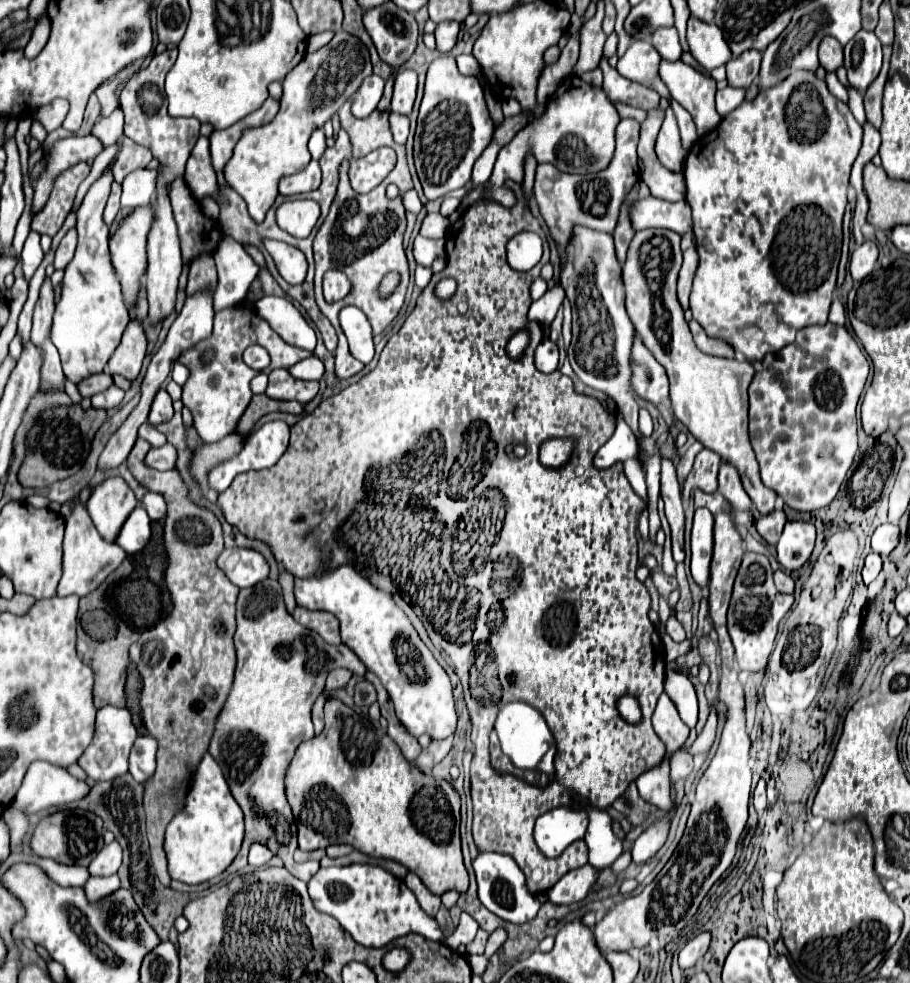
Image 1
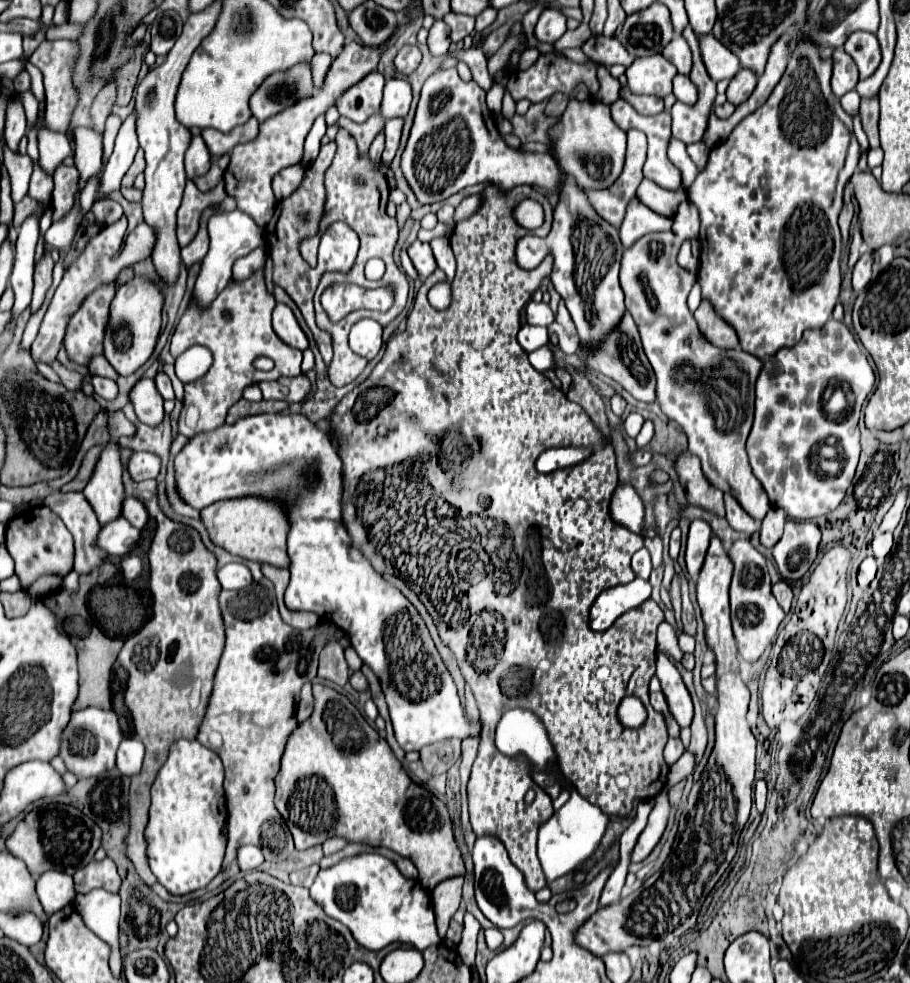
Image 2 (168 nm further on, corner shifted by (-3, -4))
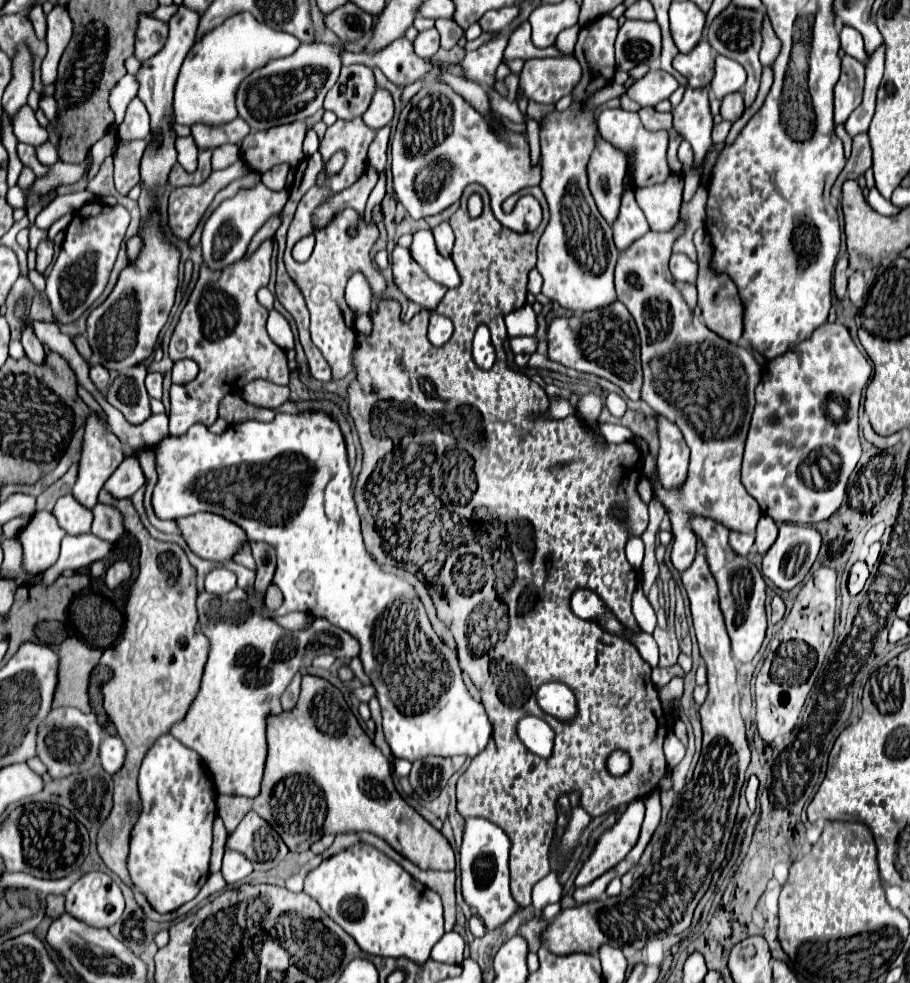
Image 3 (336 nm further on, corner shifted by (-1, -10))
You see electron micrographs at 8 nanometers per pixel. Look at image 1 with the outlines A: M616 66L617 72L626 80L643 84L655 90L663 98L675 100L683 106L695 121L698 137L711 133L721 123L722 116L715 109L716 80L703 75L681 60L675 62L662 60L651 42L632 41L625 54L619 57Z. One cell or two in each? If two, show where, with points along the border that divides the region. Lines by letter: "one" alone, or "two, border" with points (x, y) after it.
A: two, border (662, 60), (659, 63), (658, 74), (666, 86), (670, 98)

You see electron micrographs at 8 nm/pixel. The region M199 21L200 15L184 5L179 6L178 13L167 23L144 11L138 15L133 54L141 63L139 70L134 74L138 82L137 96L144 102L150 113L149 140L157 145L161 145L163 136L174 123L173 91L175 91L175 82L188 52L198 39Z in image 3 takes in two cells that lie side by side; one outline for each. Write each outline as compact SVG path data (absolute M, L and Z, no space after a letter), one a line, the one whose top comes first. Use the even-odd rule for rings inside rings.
M180 5L178 13L167 22L168 37L164 47L148 60L143 60L139 70L134 74L138 82L137 96L144 102L148 113L150 113L149 140L157 145L161 145L163 136L174 123L173 91L175 91L175 82L188 52L198 39L199 21L200 15L197 12L188 9L187 6Z
M144 11L139 13L133 55L140 63L148 60L164 47L167 37L168 23Z

